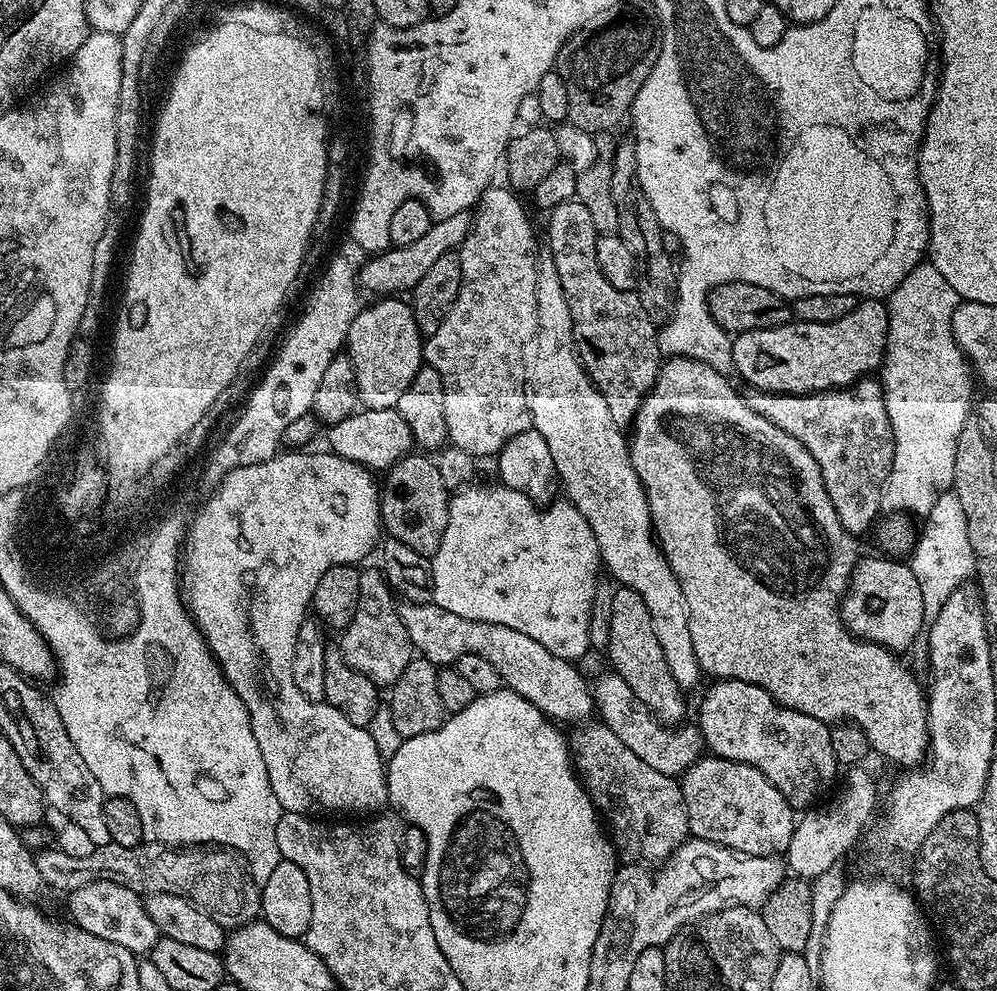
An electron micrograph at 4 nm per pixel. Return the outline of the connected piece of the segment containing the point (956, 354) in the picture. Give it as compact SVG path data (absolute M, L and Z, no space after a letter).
M922 262L898 282L886 303L888 341L882 387L894 438L894 458L892 473L884 483L883 507L892 514L913 512L923 518L940 495L951 489L958 434L969 423L974 408L974 373L952 333L954 310L962 301L932 263Z

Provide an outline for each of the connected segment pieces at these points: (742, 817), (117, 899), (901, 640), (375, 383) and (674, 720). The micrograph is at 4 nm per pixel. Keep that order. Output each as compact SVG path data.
M701 755L679 781L688 815L688 831L695 839L721 844L751 856L787 853L796 829L797 813L754 766Z
M95 880L75 888L67 900L68 908L72 911L71 919L76 927L86 930L86 934L94 934L94 938L106 938L106 942L126 946L126 950L137 954L151 953L156 945L158 933L150 914L146 914L141 893L109 880Z
M861 555L857 559L848 591L840 602L840 619L853 636L888 648L891 652L904 654L919 634L921 637L926 626L922 590L911 566L907 563L899 564L896 561L899 559L879 555Z
M380 298L372 303L376 304L361 307L354 322L350 322L346 354L354 366L359 403L364 408L394 408L422 367L422 333L407 299Z
M620 586L612 593L610 602L610 646L606 653L612 659L611 667L642 698L642 702L651 710L661 724L676 726L685 719L685 693L674 682L674 674L670 674L670 666L666 666L666 657L662 654L662 646L658 646L658 637L654 634L654 622L650 622L650 614L646 611L646 602L642 602L634 590Z

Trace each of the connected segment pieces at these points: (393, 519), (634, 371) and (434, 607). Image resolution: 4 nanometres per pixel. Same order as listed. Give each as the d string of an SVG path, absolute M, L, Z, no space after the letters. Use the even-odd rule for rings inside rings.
M409 454L407 456L403 456L397 464L392 465L391 468L387 469L387 471L383 473L384 480L382 476L382 483L380 484L380 522L383 531L387 533L391 539L403 542L405 546L410 546L410 550L418 550L418 554L422 554L423 556L430 558L438 550L438 546L442 546L442 534L446 534L446 518L448 517L450 489L442 483L442 474L438 474L438 466L436 465L435 459L429 458L429 460L427 460L424 456L427 455Z
M573 198L562 202L557 208L547 213L548 218L548 248L547 255L552 257L554 270L558 270L558 278L562 281L562 290L566 290L566 302L570 302L570 318L574 322L574 342L576 352L580 355L588 376L592 379L593 386L606 398L606 406L618 427L627 429L635 420L638 410L644 399L648 397L648 391L654 386L656 376L660 373L662 357L660 347L656 341L658 328L653 320L647 316L642 308L635 291L623 292L614 290L610 282L606 282L606 274L598 266L598 254L594 256L572 256L572 244L568 244L568 224L588 224L588 228L596 228L594 222L588 216L590 210L582 206L579 200Z
M400 602L396 609L402 618L402 626L406 626L406 634L410 634L413 649L431 664L452 666L458 658L474 654L478 658L486 658L486 662L498 670L500 683L507 691L526 698L549 719L559 723L568 721L569 724L580 724L595 713L591 685L575 669L577 667L571 661L551 654L546 646L539 645L534 638L527 637L521 631L510 630L508 626L458 618L458 614L450 614L450 610L442 610L442 606L431 602Z

